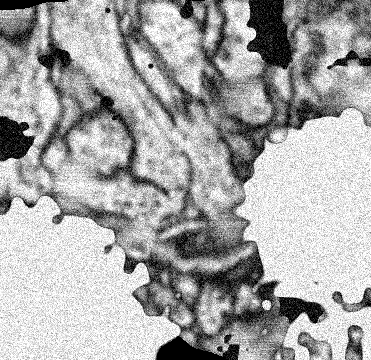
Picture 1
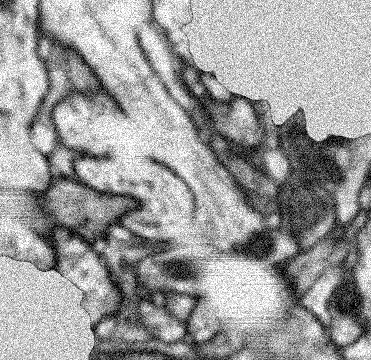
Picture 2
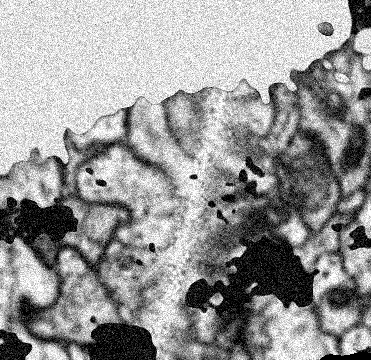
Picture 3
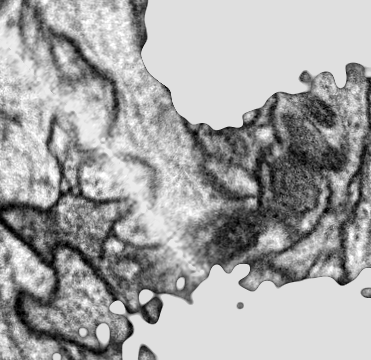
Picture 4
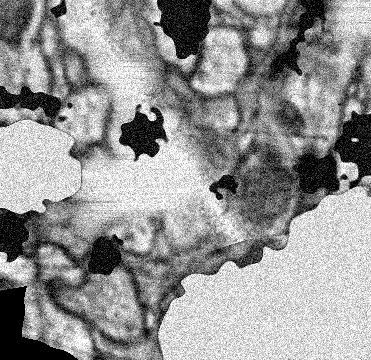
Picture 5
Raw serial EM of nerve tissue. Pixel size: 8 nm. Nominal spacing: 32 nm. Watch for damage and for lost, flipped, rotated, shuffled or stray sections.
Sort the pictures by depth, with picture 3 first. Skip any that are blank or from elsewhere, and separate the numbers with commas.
3, 5, 4, 1, 2

